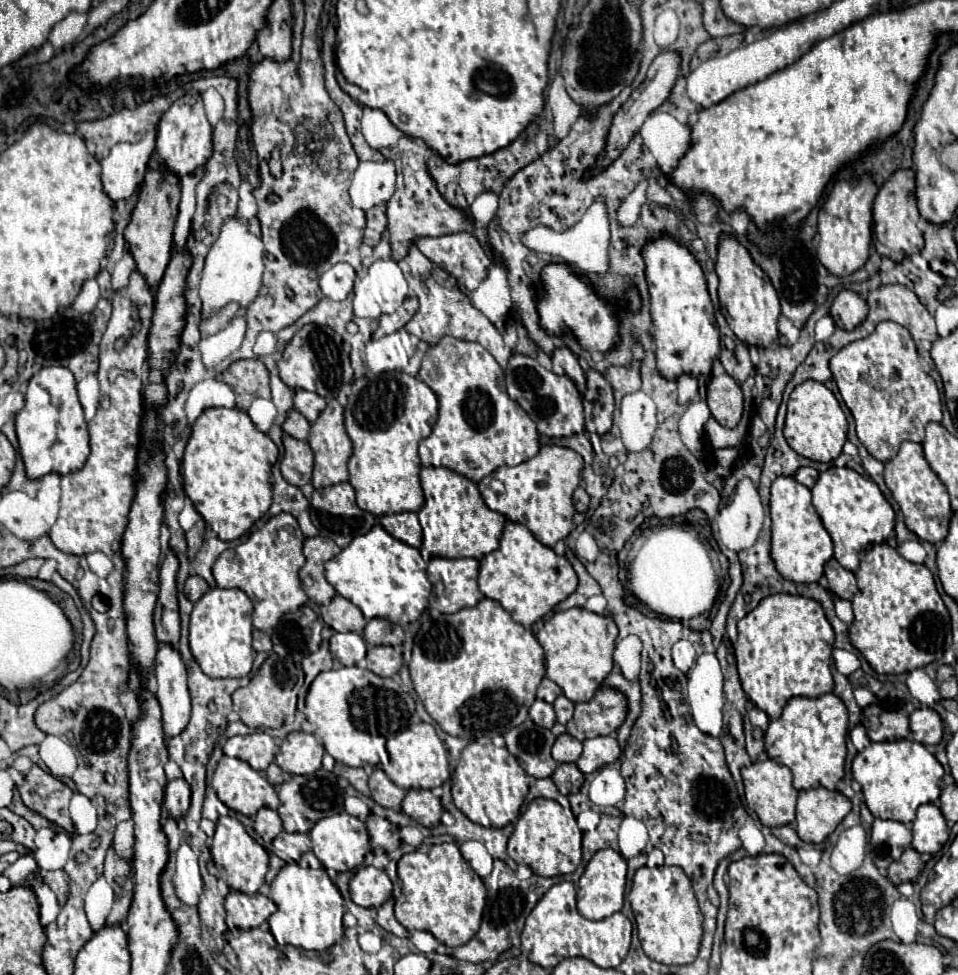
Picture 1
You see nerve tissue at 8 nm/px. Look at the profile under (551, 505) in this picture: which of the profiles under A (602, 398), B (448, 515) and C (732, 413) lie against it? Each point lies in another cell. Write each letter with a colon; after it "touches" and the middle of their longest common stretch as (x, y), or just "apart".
A: apart
B: touches (487, 504)
C: apart

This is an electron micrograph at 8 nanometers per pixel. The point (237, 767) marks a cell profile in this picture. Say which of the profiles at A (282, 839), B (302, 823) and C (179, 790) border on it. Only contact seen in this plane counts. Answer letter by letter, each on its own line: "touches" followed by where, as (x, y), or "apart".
A: apart
B: touches (278, 799)
C: apart

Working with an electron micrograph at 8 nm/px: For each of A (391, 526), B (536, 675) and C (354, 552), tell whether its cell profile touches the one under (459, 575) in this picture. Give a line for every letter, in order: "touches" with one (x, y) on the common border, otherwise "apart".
A: apart
B: touches (461, 608)
C: touches (430, 582)

